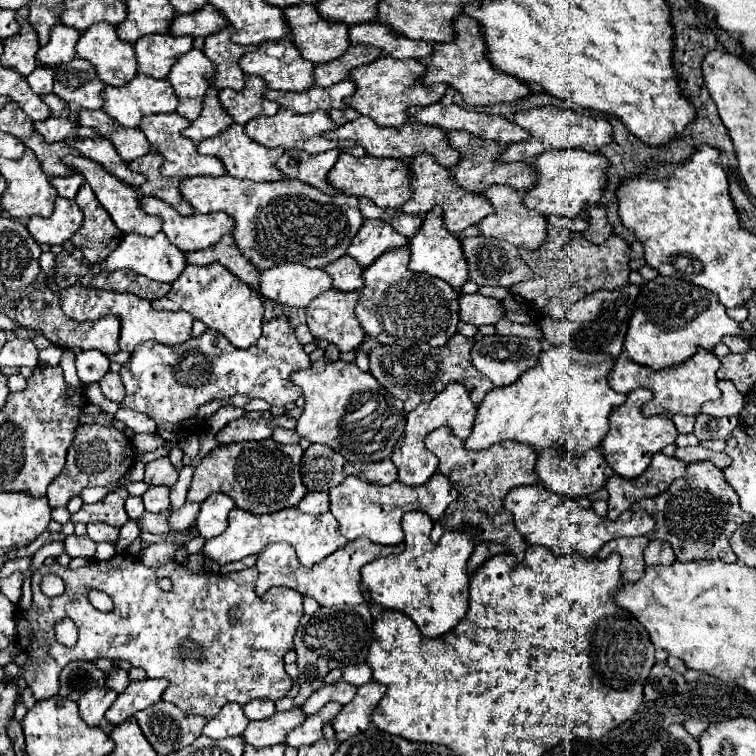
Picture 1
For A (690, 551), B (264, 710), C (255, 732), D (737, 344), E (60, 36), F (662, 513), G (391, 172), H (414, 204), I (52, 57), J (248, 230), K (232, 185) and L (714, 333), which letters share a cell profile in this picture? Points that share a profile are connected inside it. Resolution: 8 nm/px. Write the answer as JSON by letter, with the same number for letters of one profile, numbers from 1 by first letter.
{"A":1,"B":2,"C":3,"D":4,"E":5,"F":1,"G":6,"H":7,"I":5,"J":8,"K":8,"L":9}

